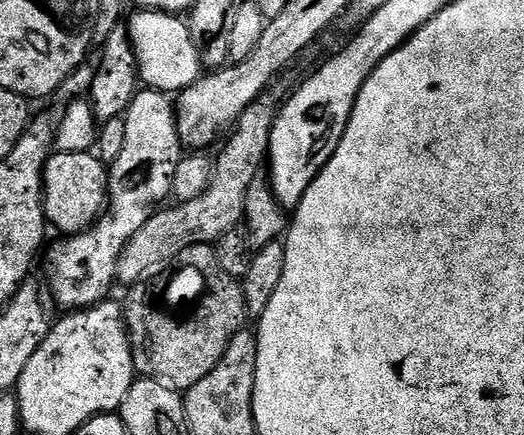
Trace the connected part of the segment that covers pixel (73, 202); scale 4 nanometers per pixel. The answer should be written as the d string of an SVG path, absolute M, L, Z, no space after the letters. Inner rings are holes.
M57 151L50 155L45 166L45 218L48 226L53 227L65 237L72 237L89 230L98 219L101 218L107 207L109 194L109 173L106 164L93 151L80 151L79 153L67 153Z

